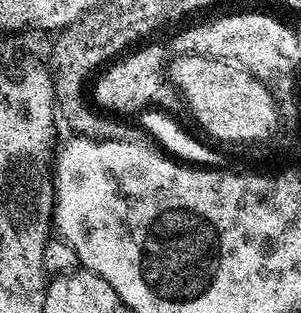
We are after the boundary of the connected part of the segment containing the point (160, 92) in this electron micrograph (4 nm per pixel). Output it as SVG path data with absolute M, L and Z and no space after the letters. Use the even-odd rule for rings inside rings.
M150 42L141 45L131 52L121 55L120 58L109 63L108 66L97 75L97 78L92 84L92 89L94 88L92 96L99 107L122 116L132 116L128 114L133 113L133 115L135 115L150 107L159 108L171 114L177 113L176 110L179 106L182 106L180 92L168 75L168 60L164 58L163 48L154 43L155 42Z

